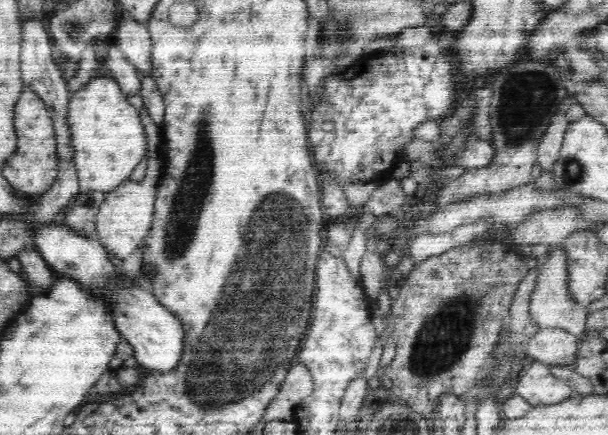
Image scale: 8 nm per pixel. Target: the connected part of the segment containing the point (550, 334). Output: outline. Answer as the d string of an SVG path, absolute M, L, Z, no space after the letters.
M541 328L531 336L523 351L544 365L573 365L581 339L560 328Z

